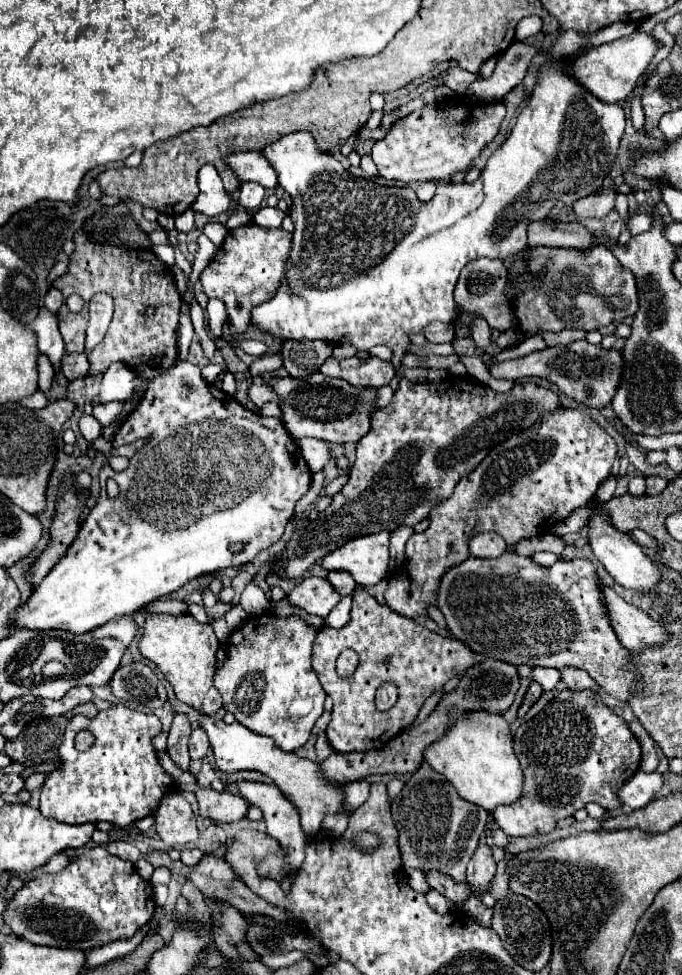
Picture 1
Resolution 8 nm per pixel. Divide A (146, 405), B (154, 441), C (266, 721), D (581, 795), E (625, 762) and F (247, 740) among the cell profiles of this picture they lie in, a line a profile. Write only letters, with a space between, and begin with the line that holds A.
A B
C
D E
F

